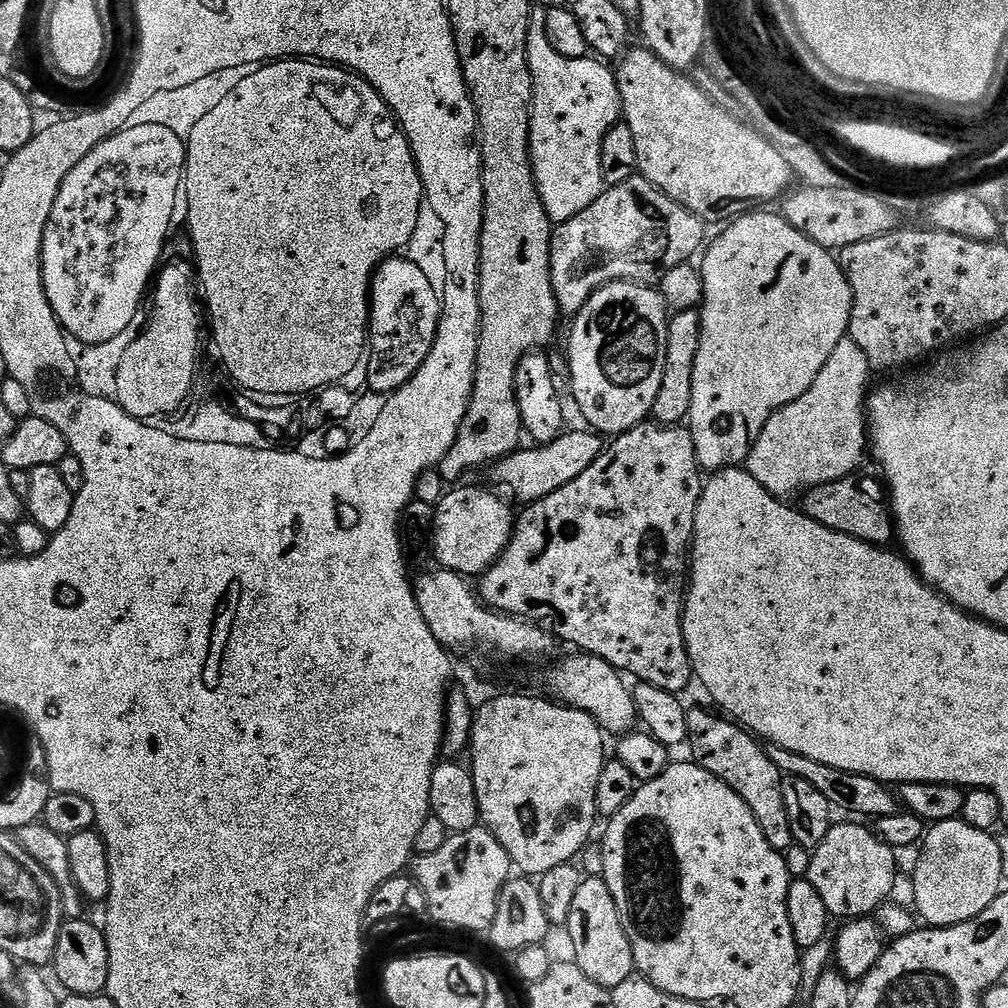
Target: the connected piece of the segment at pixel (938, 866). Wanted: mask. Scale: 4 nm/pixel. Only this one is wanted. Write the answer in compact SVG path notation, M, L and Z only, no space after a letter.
M959 818L933 824L924 835L912 880L914 908L929 927L948 928L973 920L1000 895L1004 854L993 833L978 830Z

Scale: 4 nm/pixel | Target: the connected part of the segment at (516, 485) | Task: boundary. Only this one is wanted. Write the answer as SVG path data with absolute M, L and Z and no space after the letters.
M568 430L549 444L528 446L528 449L525 447L523 450L510 453L503 460L496 461L494 471L497 478L521 500L521 505L524 506L554 494L554 490L562 490L562 486L574 482L574 478L578 478L578 474L582 474L586 466L595 462L606 447L605 441L600 441L603 439L595 431L583 431Z

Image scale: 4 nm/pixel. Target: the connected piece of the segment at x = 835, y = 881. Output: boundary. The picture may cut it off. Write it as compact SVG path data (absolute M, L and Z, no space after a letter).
M860 822L848 823L852 824L833 823L831 830L826 834L826 838L822 838L822 842L812 852L812 861L810 862L810 870L808 871L806 879L814 886L814 890L818 890L818 894L822 894L822 902L826 902L826 910L828 911L829 917L836 918L836 916L844 916L843 918L868 918L892 895L892 887L894 886L895 878L898 873L898 867L896 867L897 853L889 844L882 842L871 827L863 828L863 826L860 825L863 823Z

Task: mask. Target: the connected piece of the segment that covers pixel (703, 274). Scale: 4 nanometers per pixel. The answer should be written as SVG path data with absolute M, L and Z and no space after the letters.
M772 210L762 211L766 212L748 212L736 221L732 220L725 233L707 245L708 253L707 248L703 253L704 264L699 265L700 277L704 280L704 299L698 309L702 326L702 346L698 346L698 354L694 358L694 398L690 398L690 414L686 424L694 438L696 461L708 474L743 465L748 459L753 442L758 434L762 434L762 426L770 422L770 418L779 408L790 406L790 402L802 398L802 394L806 394L806 390L814 386L814 378L822 374L822 366L826 366L830 354L834 354L838 347L838 342L848 336L852 291L850 282L840 269L839 259L829 249L818 246L818 242L814 242L806 234L794 230L794 226L790 226L790 222L783 215L776 213L775 216Z

